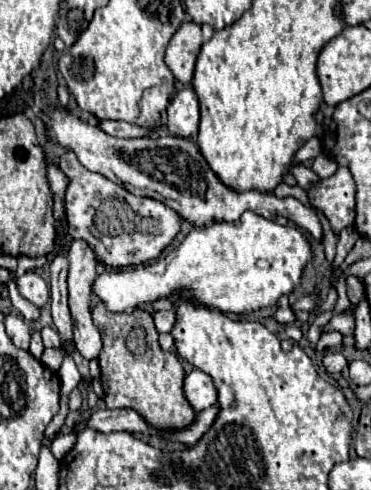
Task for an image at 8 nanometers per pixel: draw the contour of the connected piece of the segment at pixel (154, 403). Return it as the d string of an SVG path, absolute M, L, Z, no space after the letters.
M97 305L93 309L93 323L101 329L103 337L100 379L109 409L135 409L157 429L181 429L195 419L195 411L183 395L183 365L175 353L159 347L155 323L147 311L139 309L135 315L113 315L103 305Z

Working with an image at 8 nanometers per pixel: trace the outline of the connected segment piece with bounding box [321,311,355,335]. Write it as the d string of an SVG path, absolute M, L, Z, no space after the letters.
M353 311L351 313L343 313L343 315L337 315L337 317L333 317L327 325L323 325L321 327L321 331L323 333L327 333L327 331L339 331L339 333L343 333L343 335L351 335L353 333L353 327L355 327L355 321L353 321Z

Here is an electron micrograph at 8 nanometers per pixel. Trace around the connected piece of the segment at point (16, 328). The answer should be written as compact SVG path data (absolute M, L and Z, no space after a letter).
M7 315L5 317L5 331L19 349L29 349L29 337L31 337L31 327L29 323L19 317L19 315Z

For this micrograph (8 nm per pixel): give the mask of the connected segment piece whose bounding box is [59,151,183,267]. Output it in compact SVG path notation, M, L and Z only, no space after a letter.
M71 151L61 155L59 167L65 173L65 177L69 179L69 185L65 191L65 215L67 215L67 223L69 223L69 233L73 239L85 239L101 263L111 265L111 267L127 267L127 265L141 265L141 263L153 261L163 253L163 249L181 231L183 219L179 217L177 211L163 205L161 201L147 199L147 197L135 197L127 189L111 183L107 177L103 177L99 173L89 173L75 159L75 155L71 155Z

